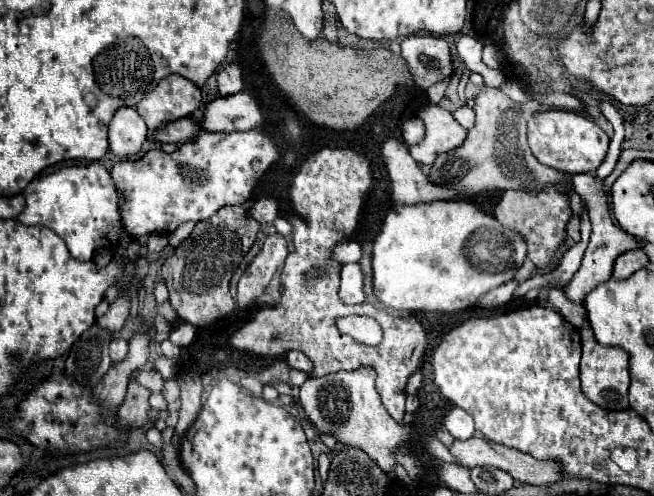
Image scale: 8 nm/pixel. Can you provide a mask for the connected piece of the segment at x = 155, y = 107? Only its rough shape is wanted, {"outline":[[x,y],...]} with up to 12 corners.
{"outline":[[164,77],[136,107],[150,131],[194,113],[202,91]]}

